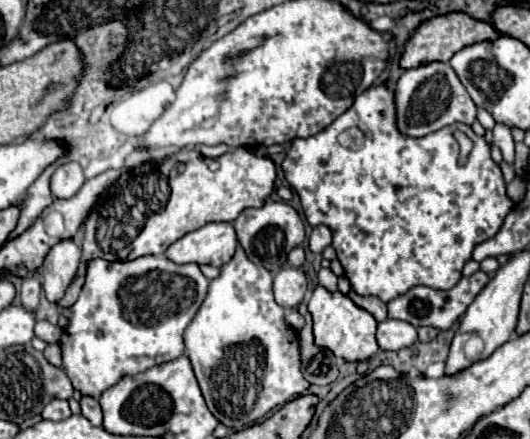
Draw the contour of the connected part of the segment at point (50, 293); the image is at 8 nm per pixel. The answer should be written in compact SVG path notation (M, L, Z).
M73 238L57 242L41 264L43 290L49 302L59 302L77 274L77 262L81 260L81 248Z

